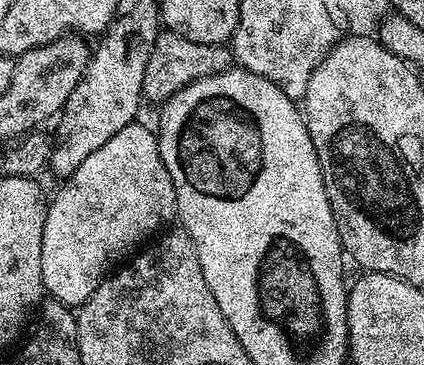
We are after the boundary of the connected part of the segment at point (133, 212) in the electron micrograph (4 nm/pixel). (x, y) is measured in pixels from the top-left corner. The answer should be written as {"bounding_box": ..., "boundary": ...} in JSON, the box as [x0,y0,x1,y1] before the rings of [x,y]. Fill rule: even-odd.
{"bounding_box":[42,121,176,309],"boundary":[[[140,121],[118,129],[106,145],[94,149],[61,187],[64,188],[56,196],[51,196],[46,225],[42,229],[42,281],[51,298],[76,309],[92,296],[117,264],[127,260],[141,246],[143,239],[150,238],[159,227],[167,228],[167,223],[176,219],[176,194],[160,156],[157,132],[143,127]]]}

